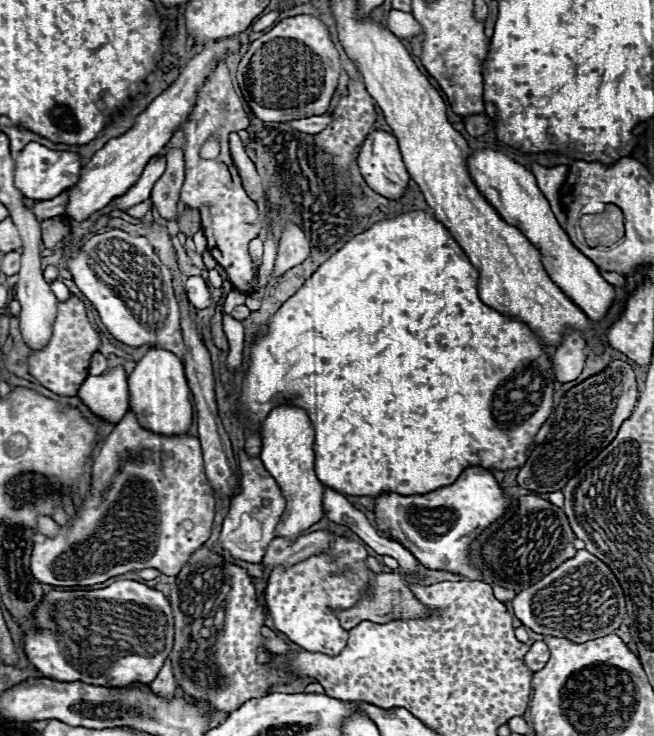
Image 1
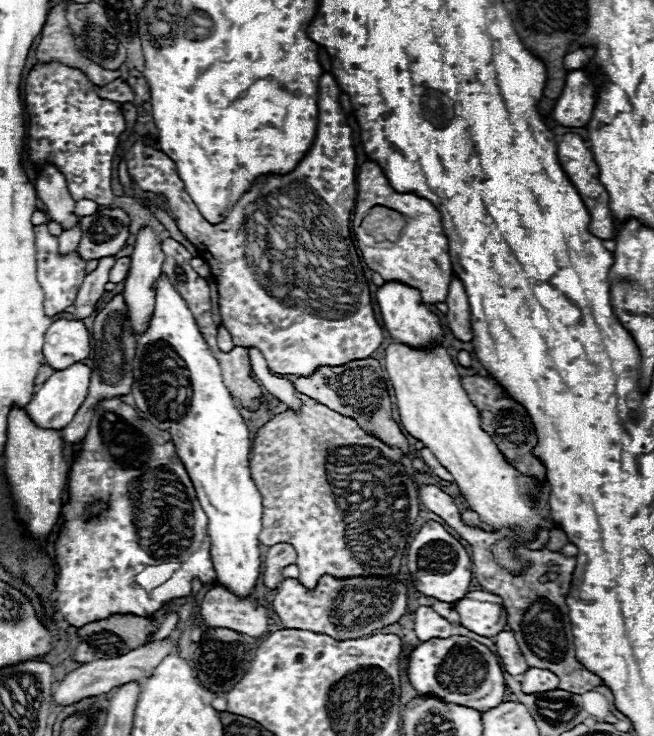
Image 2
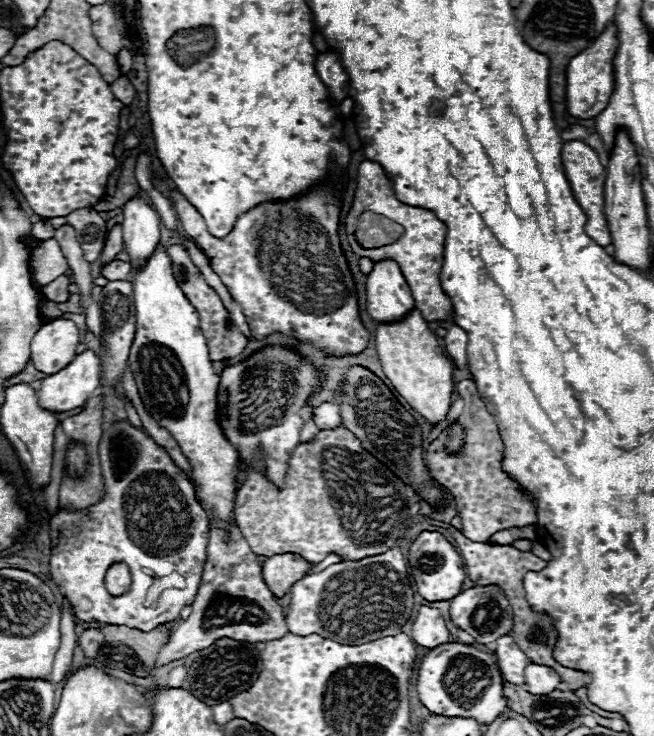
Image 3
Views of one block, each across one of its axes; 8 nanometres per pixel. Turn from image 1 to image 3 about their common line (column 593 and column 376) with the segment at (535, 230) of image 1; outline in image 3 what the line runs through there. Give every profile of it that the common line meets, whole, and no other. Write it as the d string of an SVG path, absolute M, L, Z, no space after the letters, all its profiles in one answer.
M380 260L366 276L366 308L378 322L402 318L414 308L412 292L394 260Z

